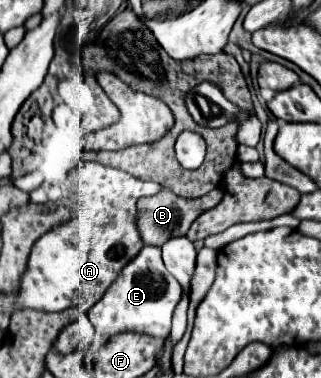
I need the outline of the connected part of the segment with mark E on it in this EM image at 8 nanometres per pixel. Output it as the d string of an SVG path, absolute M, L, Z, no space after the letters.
M145 245L119 277L109 285L105 295L89 309L89 321L95 327L95 341L101 345L119 331L139 331L155 337L167 337L171 331L171 315L181 299L181 285L165 269L161 249Z

